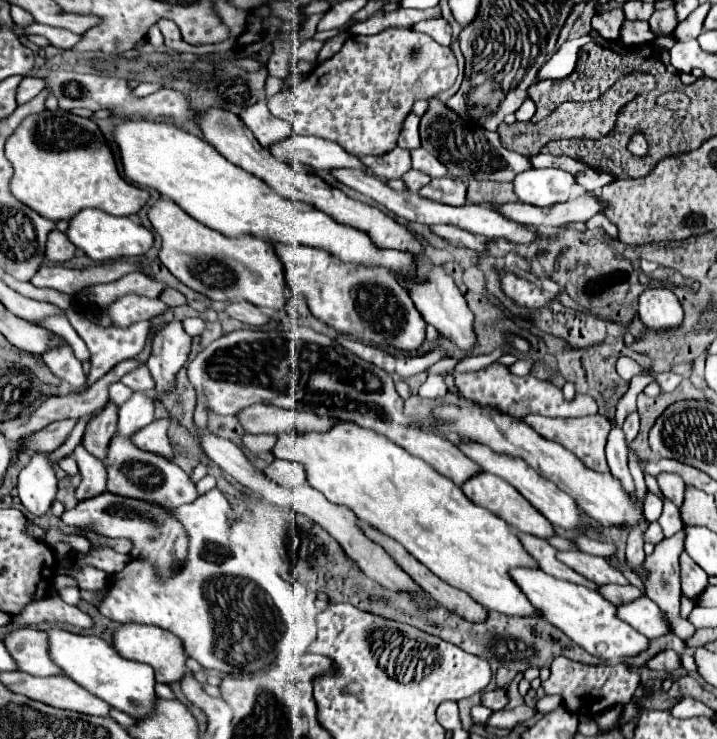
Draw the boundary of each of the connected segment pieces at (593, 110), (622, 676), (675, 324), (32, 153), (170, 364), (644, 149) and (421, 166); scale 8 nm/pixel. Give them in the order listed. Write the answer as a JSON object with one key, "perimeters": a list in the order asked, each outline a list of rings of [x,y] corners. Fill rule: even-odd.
{"perimeters":[[[[630,72],[630,74],[624,74],[610,90],[606,90],[606,94],[602,94],[602,98],[598,98],[594,102],[564,102],[548,118],[544,118],[544,120],[540,120],[536,124],[532,124],[532,122],[502,124],[502,126],[498,126],[498,134],[500,134],[500,140],[502,140],[504,148],[514,150],[514,152],[524,154],[524,156],[538,154],[540,148],[550,140],[560,140],[560,138],[602,138],[604,134],[608,134],[614,128],[616,114],[624,104],[628,104],[638,94],[652,92],[654,88],[656,88],[656,78],[652,74]]],[[[556,658],[550,666],[550,678],[542,682],[546,694],[562,694],[564,706],[578,714],[578,698],[582,698],[584,710],[588,714],[596,714],[596,710],[608,710],[616,704],[626,704],[626,692],[634,692],[640,684],[638,672],[630,672],[626,664],[616,666],[586,666],[572,662],[568,658]],[[576,694],[576,696],[574,696]]],[[[648,288],[640,294],[638,316],[648,330],[676,330],[682,326],[684,310],[668,288]]],[[[46,110],[42,114],[28,116],[16,128],[16,132],[6,140],[6,158],[14,166],[10,192],[28,208],[32,208],[40,216],[54,222],[72,220],[80,210],[90,206],[106,210],[108,214],[114,214],[114,216],[132,216],[132,214],[138,214],[142,206],[146,206],[146,202],[150,200],[148,190],[132,186],[120,176],[114,152],[106,142],[102,130],[98,128],[98,124],[90,118],[82,118],[66,110],[56,110],[56,112]]],[[[180,320],[164,322],[162,328],[154,332],[152,354],[146,366],[150,366],[158,392],[170,392],[170,388],[174,386],[176,372],[188,360],[190,344],[192,344],[192,338],[186,334]]],[[[644,132],[632,134],[632,138],[628,142],[628,150],[638,158],[644,158],[648,154],[648,144],[646,144],[646,138],[644,138]]],[[[418,148],[418,150],[410,150],[410,156],[412,156],[412,168],[418,170],[418,172],[424,172],[432,178],[442,178],[448,174],[448,170],[444,168],[444,164],[440,164],[430,152],[426,152],[424,148]]]]}

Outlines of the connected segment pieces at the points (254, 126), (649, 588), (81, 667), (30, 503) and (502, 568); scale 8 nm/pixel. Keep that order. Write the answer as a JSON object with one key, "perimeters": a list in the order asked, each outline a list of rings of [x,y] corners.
{"perimeters":[[[[266,100],[246,108],[242,112],[242,122],[252,130],[252,134],[256,136],[256,140],[264,146],[264,148],[270,148],[272,144],[276,142],[282,142],[286,138],[292,136],[292,130],[290,130],[290,124],[286,120],[280,120],[280,118],[274,118],[266,106]]],[[[676,532],[674,536],[670,538],[664,538],[660,544],[656,544],[656,550],[646,556],[646,562],[644,562],[644,568],[648,570],[648,580],[646,580],[646,594],[660,606],[660,610],[664,610],[672,622],[672,632],[682,640],[690,640],[696,632],[696,628],[690,624],[690,622],[678,622],[678,610],[680,610],[680,596],[682,596],[682,590],[680,590],[680,578],[678,578],[678,558],[680,554],[684,552],[684,536],[680,532]]],[[[62,628],[48,630],[50,640],[50,656],[52,660],[70,676],[74,682],[84,686],[94,696],[108,702],[112,708],[126,712],[128,716],[142,720],[154,714],[156,708],[156,680],[154,670],[148,664],[140,664],[134,660],[122,658],[114,646],[100,640],[98,636],[80,636],[66,632]]],[[[32,454],[18,476],[18,496],[28,512],[42,516],[56,498],[58,478],[50,454]]],[[[338,424],[330,432],[316,436],[314,432],[282,434],[278,436],[278,444],[274,446],[274,456],[304,464],[312,488],[320,490],[330,502],[348,506],[350,510],[354,510],[354,514],[360,520],[400,542],[414,558],[418,558],[438,578],[442,578],[454,588],[462,588],[486,610],[494,610],[506,616],[540,618],[538,610],[530,606],[526,594],[522,594],[522,590],[518,590],[518,584],[510,578],[510,570],[514,568],[528,568],[528,570],[540,568],[538,562],[530,560],[530,554],[526,554],[526,548],[522,546],[512,526],[506,520],[498,518],[496,514],[488,512],[486,508],[472,504],[464,496],[460,486],[456,486],[450,478],[438,474],[432,466],[422,462],[422,458],[414,458],[412,454],[408,454],[388,438],[382,438],[374,430],[366,430],[354,424],[352,426]]]]}

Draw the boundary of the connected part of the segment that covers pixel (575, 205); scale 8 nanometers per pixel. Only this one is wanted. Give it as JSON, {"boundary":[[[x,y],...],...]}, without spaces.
{"boundary":[[[586,192],[576,200],[568,200],[554,206],[530,206],[524,202],[508,202],[506,206],[490,206],[494,210],[500,210],[500,214],[506,214],[506,218],[514,222],[522,222],[526,226],[534,228],[558,228],[572,222],[586,222],[596,212],[604,210],[604,204],[598,202],[596,194]]]}

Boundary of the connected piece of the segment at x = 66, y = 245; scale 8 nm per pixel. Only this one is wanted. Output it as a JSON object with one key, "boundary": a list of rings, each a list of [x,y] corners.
{"boundary":[[[52,230],[46,242],[46,258],[50,262],[66,262],[74,256],[76,246],[60,230]]]}

